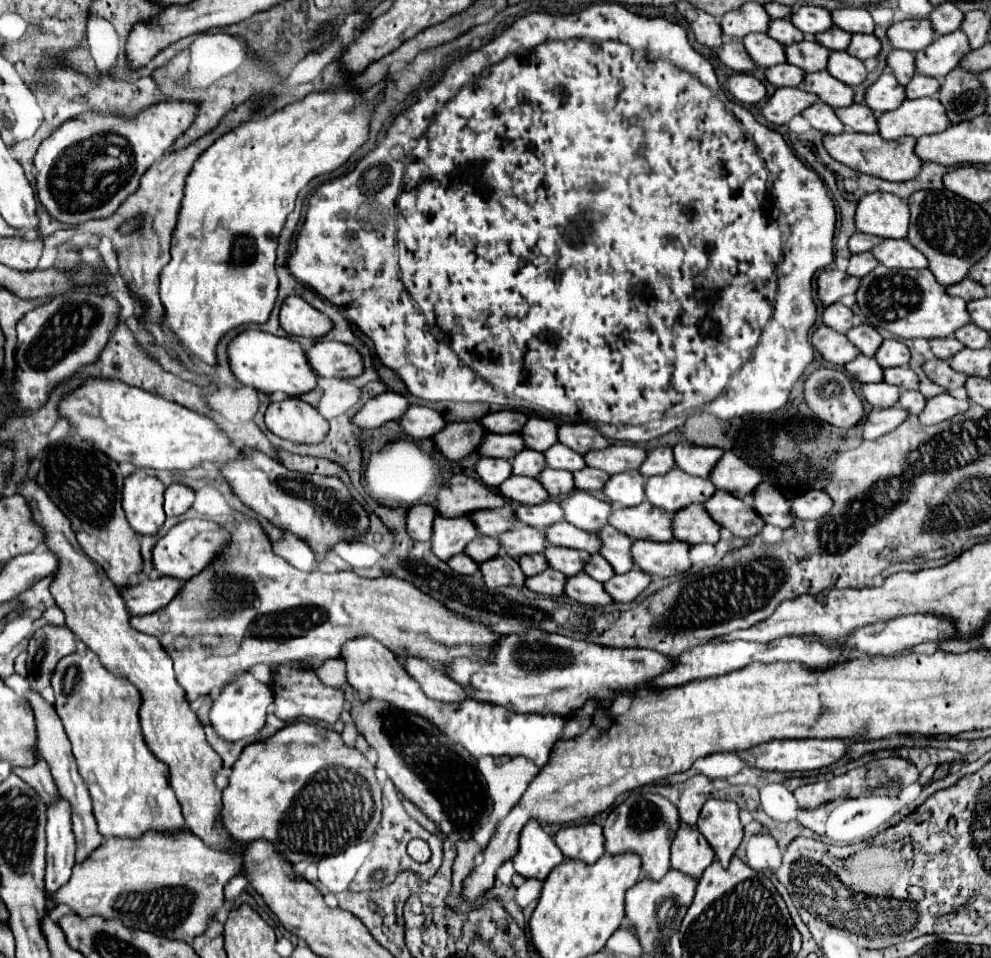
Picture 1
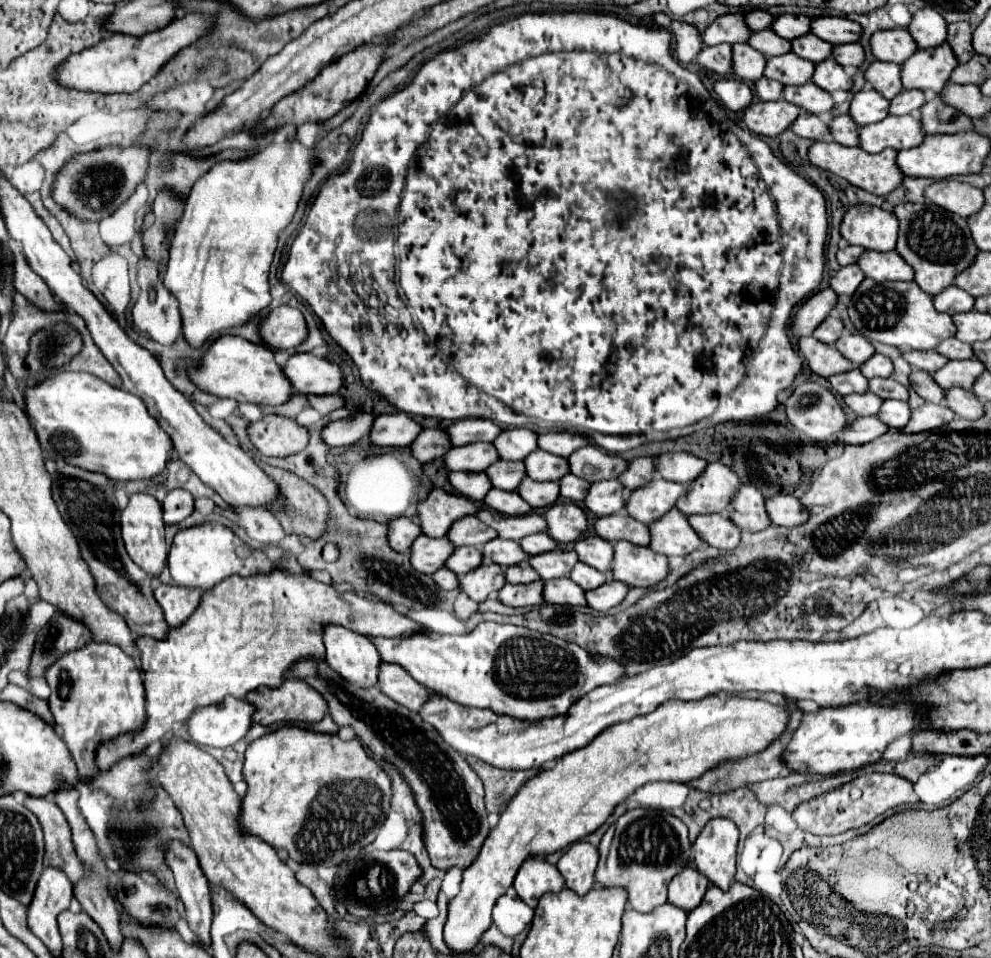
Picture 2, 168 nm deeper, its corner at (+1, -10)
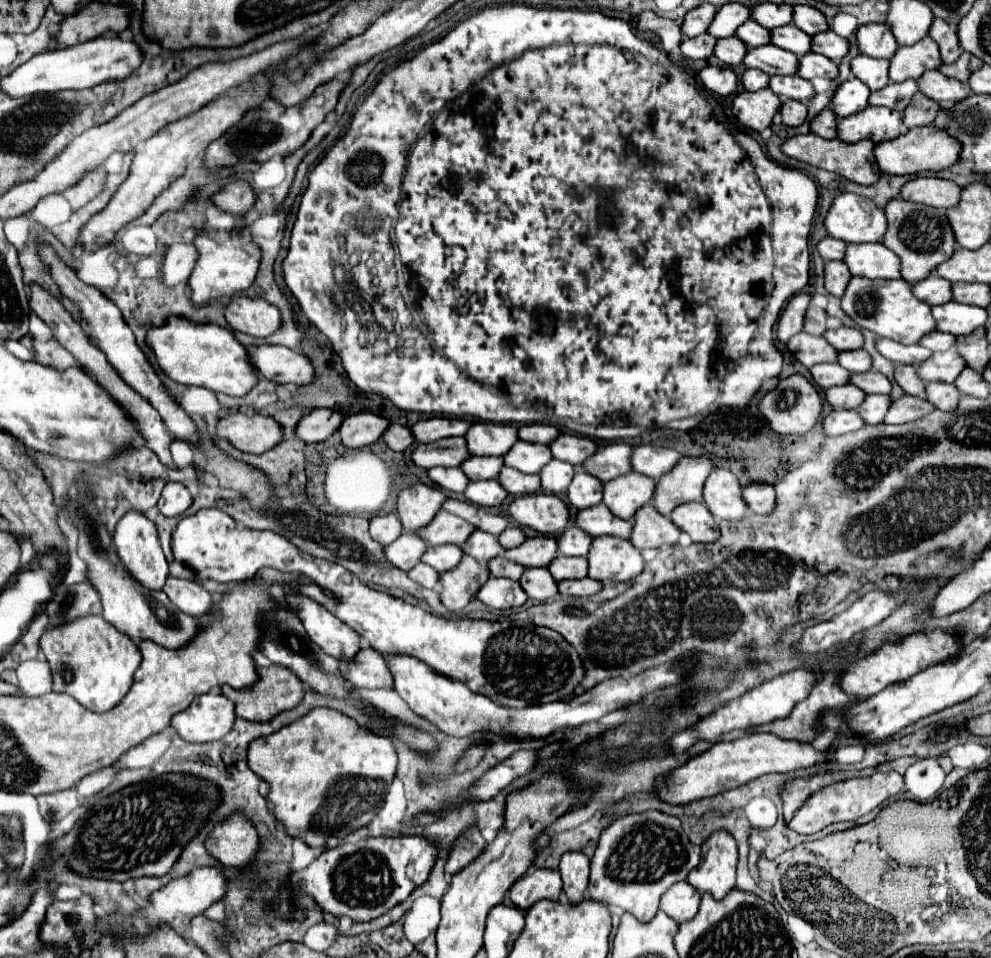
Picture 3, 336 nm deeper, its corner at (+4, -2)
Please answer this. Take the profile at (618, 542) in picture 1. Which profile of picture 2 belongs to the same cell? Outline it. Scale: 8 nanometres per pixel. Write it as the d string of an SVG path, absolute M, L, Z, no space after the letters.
M598 535L582 537L574 543L574 551L578 559L602 573L610 573L610 559L612 559L612 543L598 539Z

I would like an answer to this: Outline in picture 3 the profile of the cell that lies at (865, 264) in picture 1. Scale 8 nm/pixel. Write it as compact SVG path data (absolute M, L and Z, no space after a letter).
M829 261L825 265L825 289L835 295L841 297L843 291L847 289L847 283L851 279L851 273L847 271L843 261Z

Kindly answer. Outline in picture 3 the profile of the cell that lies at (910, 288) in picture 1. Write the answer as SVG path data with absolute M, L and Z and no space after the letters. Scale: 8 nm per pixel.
M851 277L841 301L843 301L843 311L861 329L869 329L879 337L887 337L903 345L915 345L923 335L935 331L935 319L931 315L931 307L913 295L911 285L905 279L873 281L863 277Z

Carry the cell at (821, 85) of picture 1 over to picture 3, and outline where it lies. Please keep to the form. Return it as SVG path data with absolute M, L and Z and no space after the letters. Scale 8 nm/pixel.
M793 75L793 77L771 77L769 81L769 87L775 95L783 95L783 97L789 97L789 99L795 99L795 101L801 101L801 103L807 103L809 99L815 97L815 89L809 81L801 79L799 75Z

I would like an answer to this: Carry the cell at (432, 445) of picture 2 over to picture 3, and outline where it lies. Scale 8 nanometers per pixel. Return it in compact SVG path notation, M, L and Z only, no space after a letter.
M391 423L389 429L383 435L383 441L393 449L393 451L405 451L415 443L415 437L411 435L409 427L403 427L399 423Z

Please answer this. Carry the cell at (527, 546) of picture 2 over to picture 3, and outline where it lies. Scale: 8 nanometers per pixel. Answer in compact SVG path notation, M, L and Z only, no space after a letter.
M507 527L501 535L499 535L499 543L505 547L505 549L511 549L511 547L519 547L519 543L523 543L523 539L527 539L527 535L523 533L521 527Z

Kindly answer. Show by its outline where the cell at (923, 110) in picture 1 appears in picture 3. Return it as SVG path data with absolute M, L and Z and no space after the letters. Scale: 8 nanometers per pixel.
M867 107L855 115L839 119L839 139L845 143L857 143L871 139L873 143L897 139L901 125L901 113L887 107Z

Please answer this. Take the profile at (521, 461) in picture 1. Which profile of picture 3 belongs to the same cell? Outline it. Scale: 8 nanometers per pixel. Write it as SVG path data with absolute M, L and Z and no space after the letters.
M471 457L461 465L461 469L471 481L481 481L481 479L497 479L503 465L505 465L503 457Z

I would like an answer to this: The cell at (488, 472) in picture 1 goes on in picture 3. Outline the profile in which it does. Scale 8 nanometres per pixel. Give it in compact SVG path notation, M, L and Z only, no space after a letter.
M433 467L427 471L431 481L439 485L441 489L453 491L453 493L463 493L467 489L467 475L463 475L461 469L447 469L447 467Z

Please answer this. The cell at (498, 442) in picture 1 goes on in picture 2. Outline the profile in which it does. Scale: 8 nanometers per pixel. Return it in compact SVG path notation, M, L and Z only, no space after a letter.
M468 443L448 449L444 453L444 465L448 471L486 471L490 463L498 461L498 453L492 443Z

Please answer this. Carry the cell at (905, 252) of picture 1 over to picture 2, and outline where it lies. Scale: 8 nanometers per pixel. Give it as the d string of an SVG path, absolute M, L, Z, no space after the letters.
M864 251L858 257L858 267L866 277L884 283L884 281L912 281L914 273L906 267L906 261L896 251Z

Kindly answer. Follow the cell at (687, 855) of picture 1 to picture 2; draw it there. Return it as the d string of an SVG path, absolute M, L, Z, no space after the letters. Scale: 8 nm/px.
M686 867L686 871L682 871L682 875L676 875L670 881L668 903L690 913L692 909L696 909L700 905L706 889L708 889L706 879L702 879L702 875L698 875L698 871L694 871L694 867Z

